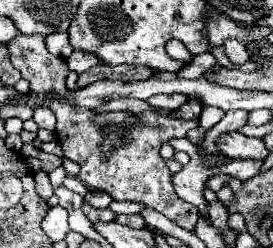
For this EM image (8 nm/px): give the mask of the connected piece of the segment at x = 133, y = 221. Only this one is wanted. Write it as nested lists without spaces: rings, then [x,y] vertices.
[[[137,213],[137,215],[117,215],[117,219],[115,219],[117,223],[121,223],[121,225],[129,225],[129,227],[135,227],[135,229],[145,229],[147,227],[147,223],[145,223],[145,219]]]

